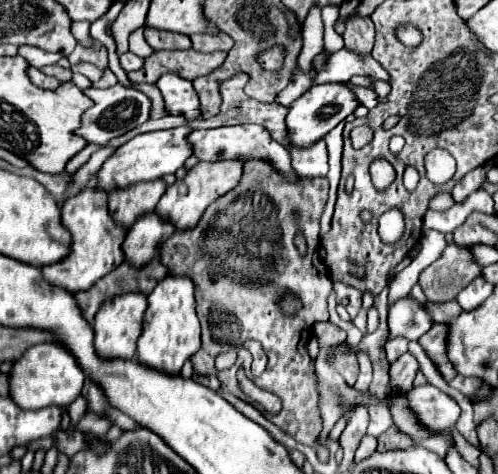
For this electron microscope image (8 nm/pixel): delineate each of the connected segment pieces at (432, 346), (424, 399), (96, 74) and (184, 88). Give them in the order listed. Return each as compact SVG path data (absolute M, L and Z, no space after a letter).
M433 324L431 330L419 338L419 342L427 350L431 360L441 368L445 380L453 380L457 372L455 368L451 368L451 362L447 360L447 324Z
M431 384L413 388L407 398L409 408L417 414L419 422L431 430L445 432L459 420L461 408L455 404L455 400Z
M77 64L77 66L71 66L71 70L87 76L91 82L97 82L101 78L101 74L103 74L95 64Z
M163 74L157 82L157 88L163 94L165 110L169 114L183 114L187 118L199 116L199 98L189 80L183 80L175 74Z

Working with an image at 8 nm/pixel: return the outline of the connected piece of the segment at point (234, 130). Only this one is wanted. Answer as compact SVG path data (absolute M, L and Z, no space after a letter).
M241 124L241 126L221 126L215 130L193 130L189 136L189 142L193 146L193 156L197 160L209 160L209 162L217 162L217 160L267 160L273 168L277 168L277 172L281 172L287 180L291 182L299 182L299 174L295 172L295 168L291 168L291 154L289 150L279 144L277 140L271 138L271 134L259 126L259 124Z

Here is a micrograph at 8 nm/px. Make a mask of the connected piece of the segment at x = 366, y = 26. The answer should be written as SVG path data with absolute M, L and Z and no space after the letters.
M355 16L349 18L345 22L345 32L343 32L343 40L345 40L345 48L359 54L359 56L369 56L371 48L373 48L373 24L369 18L363 16Z

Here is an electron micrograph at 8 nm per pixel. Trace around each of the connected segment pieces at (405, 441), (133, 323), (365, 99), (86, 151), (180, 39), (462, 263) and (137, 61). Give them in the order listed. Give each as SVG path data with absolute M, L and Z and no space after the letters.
M391 426L391 428L389 428L387 432L383 432L377 440L379 440L379 446L377 446L379 452L395 450L395 448L411 448L411 446L413 446L413 440L411 440L407 434L399 432L397 426Z
M125 294L117 296L113 300L107 300L101 310L95 316L95 352L103 360L119 360L119 358L133 358L135 356L135 342L141 334L141 322L143 312L147 308L147 296L145 294Z
M345 82L357 96L357 100L361 100L361 104L365 104L369 110L377 106L377 94L371 90L371 88L361 88L361 86L355 86L351 82Z
M87 144L79 154L75 154L69 162L67 162L67 168L65 168L65 174L73 174L73 172L77 172L89 158L91 158L91 154L93 152L97 152L97 150L101 150L103 146L97 146L97 144Z
M155 28L145 30L145 40L153 50L187 50L191 48L191 40L185 34L175 32L163 32Z
M451 242L441 258L421 272L419 286L429 302L449 302L479 274L481 266L471 258L467 248Z
M125 52L125 54L119 58L119 62L121 62L121 66L123 66L125 72L131 72L131 70L139 70L139 68L143 68L145 58L141 58L141 56L133 54L133 52Z

